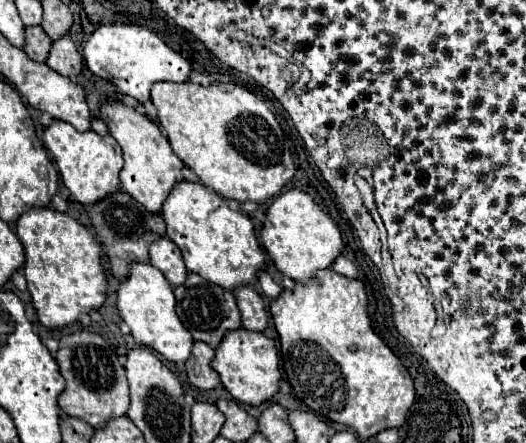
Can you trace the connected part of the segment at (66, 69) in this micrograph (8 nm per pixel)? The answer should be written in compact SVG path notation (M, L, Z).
M69 34L53 40L53 46L49 50L49 58L47 58L47 64L59 72L61 76L67 76L67 78L75 78L81 68L83 68L83 58L79 54L79 50L75 48L75 44L71 42Z

